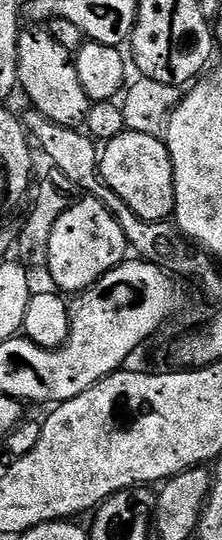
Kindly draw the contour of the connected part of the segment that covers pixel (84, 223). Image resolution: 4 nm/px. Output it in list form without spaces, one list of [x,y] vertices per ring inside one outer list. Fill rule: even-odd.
[[[80,197],[58,217],[54,224],[54,233],[50,233],[50,253],[46,274],[57,283],[61,292],[79,293],[94,285],[110,269],[124,262],[130,248],[126,241],[126,233],[122,233],[122,225],[114,221],[110,209],[102,205],[102,201]]]

